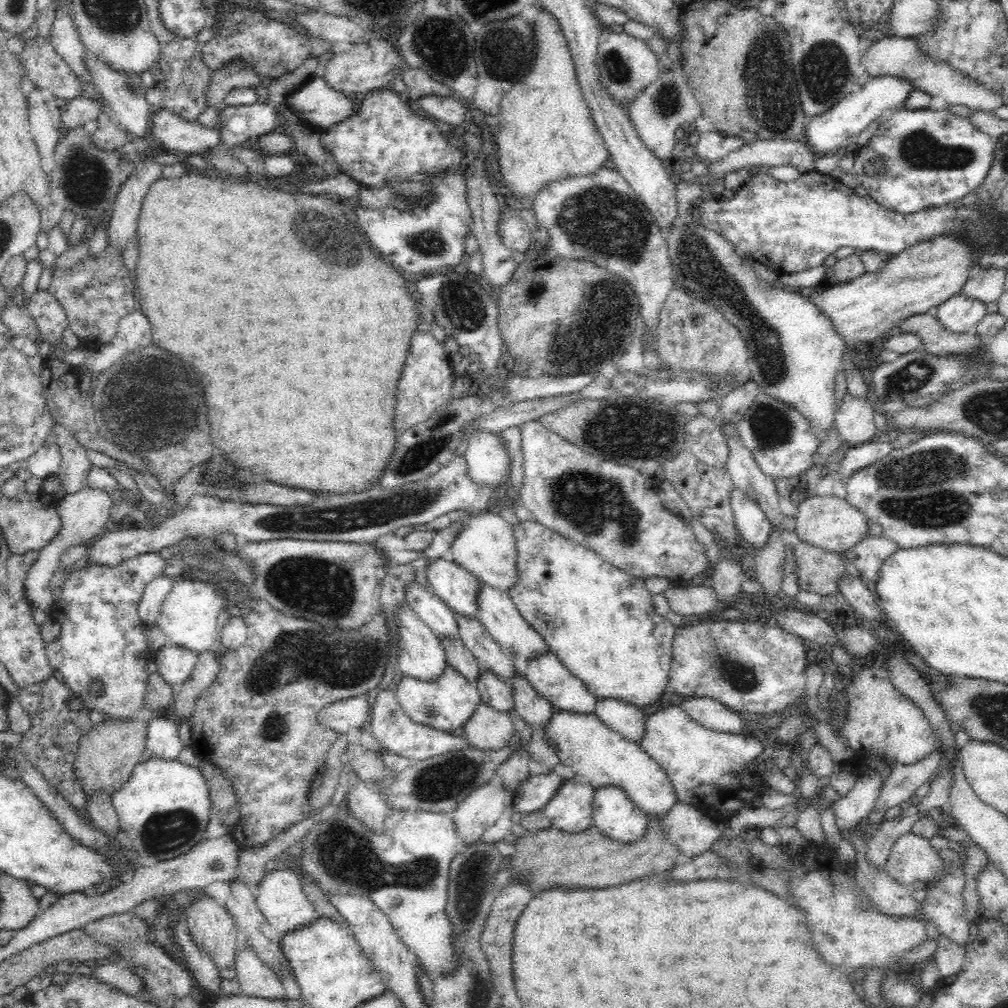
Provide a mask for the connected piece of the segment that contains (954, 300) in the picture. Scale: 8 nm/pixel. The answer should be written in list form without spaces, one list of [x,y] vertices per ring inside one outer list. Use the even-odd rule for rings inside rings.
[[[958,294],[937,306],[936,319],[952,333],[968,333],[976,328],[985,314],[984,303]]]

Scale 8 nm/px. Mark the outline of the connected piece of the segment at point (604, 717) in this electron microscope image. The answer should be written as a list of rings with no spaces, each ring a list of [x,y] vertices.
[[[619,698],[597,699],[595,713],[612,730],[624,735],[624,738],[638,742],[644,734],[646,715],[642,708],[628,704]]]

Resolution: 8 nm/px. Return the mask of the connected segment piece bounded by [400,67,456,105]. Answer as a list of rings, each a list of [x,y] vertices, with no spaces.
[[[408,67],[400,72],[400,77],[404,80],[407,88],[404,96],[413,105],[420,96],[452,96],[456,98],[456,95],[452,93],[452,89],[436,82],[422,69]]]

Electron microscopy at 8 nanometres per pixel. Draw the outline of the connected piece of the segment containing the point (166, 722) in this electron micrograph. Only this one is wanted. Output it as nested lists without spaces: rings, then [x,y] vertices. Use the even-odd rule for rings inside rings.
[[[166,715],[150,717],[145,747],[152,752],[152,757],[164,760],[178,758],[185,745],[180,740],[175,718]]]

